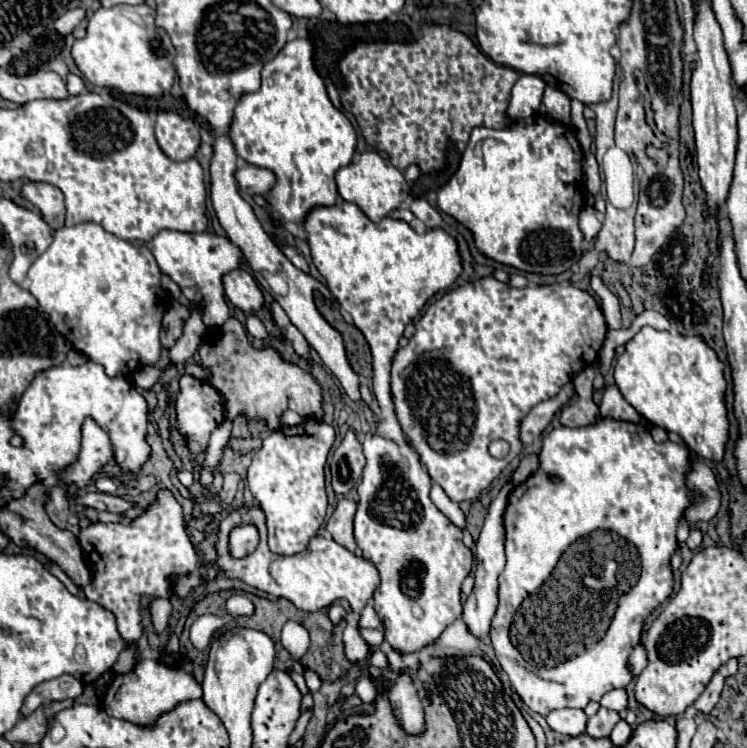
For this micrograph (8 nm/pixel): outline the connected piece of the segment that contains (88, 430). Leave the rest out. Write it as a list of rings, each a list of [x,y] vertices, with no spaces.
[[[88,418],[82,426],[82,450],[74,466],[64,472],[64,482],[84,488],[92,482],[92,476],[98,472],[100,466],[112,460],[112,446],[108,434]]]

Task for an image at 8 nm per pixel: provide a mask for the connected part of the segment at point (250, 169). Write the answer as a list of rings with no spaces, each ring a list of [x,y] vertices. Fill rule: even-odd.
[[[246,164],[242,166],[238,172],[236,172],[236,180],[238,180],[238,186],[240,190],[248,192],[248,194],[268,194],[274,184],[276,184],[276,176],[272,170],[266,170],[266,168],[258,168],[258,166],[252,166],[252,164]]]

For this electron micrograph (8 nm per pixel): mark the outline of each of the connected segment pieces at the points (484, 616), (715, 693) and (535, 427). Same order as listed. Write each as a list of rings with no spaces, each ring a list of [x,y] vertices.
[[[508,482],[500,494],[496,496],[496,500],[492,502],[488,516],[484,520],[484,528],[480,532],[480,538],[476,542],[476,572],[474,572],[474,590],[472,594],[466,598],[466,602],[462,604],[462,620],[468,628],[470,634],[478,636],[478,638],[486,638],[490,634],[490,622],[494,618],[494,612],[498,608],[498,576],[504,570],[504,526],[502,526],[502,516],[506,510],[506,502],[508,502],[508,494],[512,492],[512,482]]]
[[[712,680],[708,686],[706,686],[706,690],[700,694],[700,698],[694,702],[694,706],[698,708],[698,712],[702,712],[702,714],[708,714],[714,706],[716,706],[716,702],[718,702],[718,698],[720,698],[720,692],[722,692],[722,686],[724,686],[724,682],[716,682],[716,680]]]
[[[568,382],[558,392],[558,396],[554,396],[550,400],[544,400],[538,406],[534,406],[530,410],[530,414],[520,422],[520,442],[522,442],[522,446],[532,444],[544,432],[544,428],[552,422],[554,414],[560,408],[564,408],[570,402],[572,396],[574,396],[574,386],[572,386],[572,382]]]

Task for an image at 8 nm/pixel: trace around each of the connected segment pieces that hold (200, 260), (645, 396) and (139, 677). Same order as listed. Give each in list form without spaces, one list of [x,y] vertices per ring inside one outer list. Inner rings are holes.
[[[162,230],[154,240],[150,240],[150,252],[154,254],[160,270],[168,274],[182,290],[186,300],[202,312],[202,320],[208,328],[218,328],[230,318],[230,310],[226,308],[222,276],[230,270],[246,264],[238,246],[234,246],[228,238],[216,236],[210,232],[202,234],[186,234],[174,230]]]
[[[644,326],[632,340],[626,342],[626,350],[618,356],[614,366],[614,380],[622,396],[642,414],[648,422],[682,436],[682,440],[704,460],[720,462],[728,442],[728,418],[724,406],[726,380],[722,362],[716,352],[696,336],[680,336],[674,332],[660,332]]]
[[[142,660],[134,666],[132,672],[118,674],[114,678],[104,696],[104,710],[114,718],[150,726],[160,714],[172,710],[180,702],[188,702],[194,698],[202,698],[202,686],[194,680],[194,676],[186,674],[182,668],[172,668],[158,660]]]

